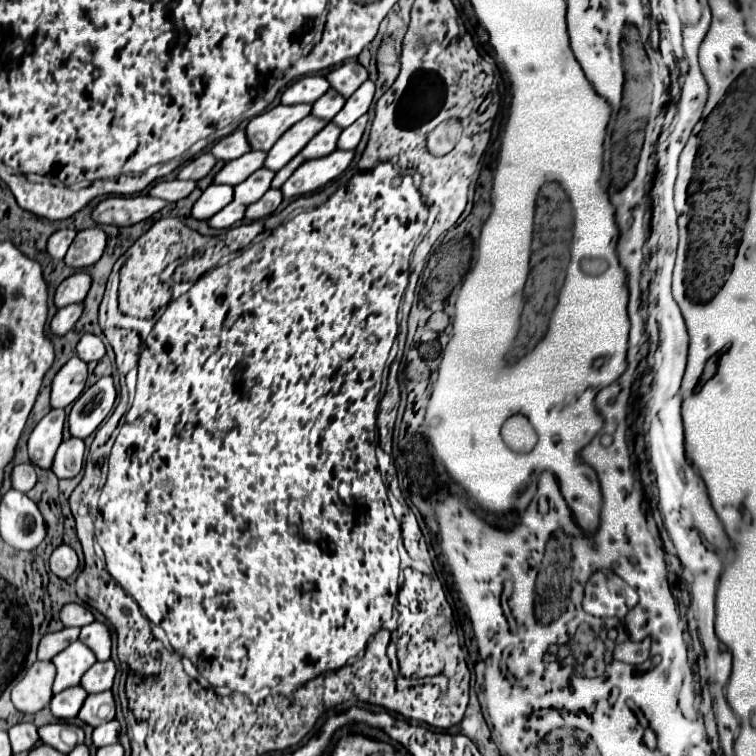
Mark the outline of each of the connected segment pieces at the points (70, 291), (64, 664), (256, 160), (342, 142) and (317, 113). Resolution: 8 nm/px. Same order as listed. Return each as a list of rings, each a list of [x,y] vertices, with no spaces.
[[[77,272],[77,274],[69,276],[55,290],[55,298],[53,298],[55,306],[57,308],[65,308],[69,304],[83,302],[85,294],[89,292],[89,286],[91,286],[91,278],[85,272]]]
[[[73,642],[71,646],[67,646],[63,652],[59,652],[53,660],[51,660],[57,668],[57,676],[53,682],[53,694],[77,686],[81,676],[97,662],[95,654],[83,644],[83,642]]]
[[[247,152],[235,160],[229,160],[213,178],[215,184],[229,184],[229,186],[237,186],[239,182],[247,180],[255,170],[259,170],[263,166],[263,160],[265,160],[267,154],[261,154],[261,152]]]
[[[361,116],[357,122],[353,122],[349,128],[345,128],[339,136],[337,148],[339,150],[355,150],[365,132],[365,124],[367,124],[367,116]]]
[[[327,90],[315,104],[313,104],[313,110],[311,114],[315,118],[321,118],[321,120],[333,120],[335,114],[345,106],[345,98],[341,94],[337,94],[335,90]]]

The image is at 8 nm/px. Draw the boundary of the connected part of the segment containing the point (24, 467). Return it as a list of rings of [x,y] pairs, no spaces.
[[[17,464],[17,466],[13,466],[13,470],[11,470],[11,482],[13,482],[15,490],[29,492],[35,486],[35,482],[37,482],[33,464]]]

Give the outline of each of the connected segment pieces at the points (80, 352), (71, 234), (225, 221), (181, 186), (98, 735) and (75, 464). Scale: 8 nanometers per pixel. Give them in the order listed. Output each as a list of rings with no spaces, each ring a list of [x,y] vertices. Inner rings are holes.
[[[85,334],[85,336],[79,340],[79,344],[77,344],[77,356],[79,356],[83,362],[99,360],[103,354],[105,354],[105,346],[103,346],[101,338],[95,336],[95,334]]]
[[[57,230],[55,234],[51,234],[49,242],[47,242],[47,252],[51,258],[63,260],[67,248],[71,246],[71,242],[75,240],[75,230]]]
[[[233,200],[233,202],[227,204],[223,210],[219,210],[215,216],[211,216],[211,218],[207,220],[207,224],[209,224],[211,228],[215,228],[215,230],[231,228],[233,224],[237,224],[237,222],[243,220],[245,208],[247,208],[247,206],[243,206],[243,204],[239,204],[237,200]]]
[[[165,180],[165,182],[155,184],[149,190],[149,196],[161,198],[165,202],[177,202],[177,200],[189,196],[195,186],[197,186],[197,182],[189,182],[189,180]]]
[[[117,720],[103,722],[101,726],[97,726],[93,730],[93,744],[97,748],[109,746],[109,744],[117,744],[117,742],[119,742],[119,722]]]
[[[69,438],[61,442],[51,470],[57,474],[57,478],[73,478],[81,472],[83,466],[83,452],[85,444],[79,438]]]

